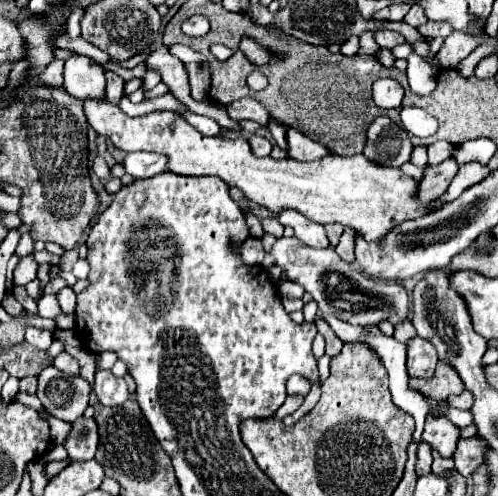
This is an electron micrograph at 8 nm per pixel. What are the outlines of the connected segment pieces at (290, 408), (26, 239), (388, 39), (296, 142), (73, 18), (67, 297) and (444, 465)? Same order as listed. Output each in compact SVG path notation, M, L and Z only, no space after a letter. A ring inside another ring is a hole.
M288 395L286 401L284 401L284 405L274 413L274 419L284 419L286 415L294 413L300 405L302 405L302 399L292 399L292 395Z
M22 233L20 243L18 243L18 247L16 247L16 255L18 255L18 257L26 257L26 255L32 253L32 251L34 251L34 239L32 239L32 235L30 235L30 233Z
M374 31L374 41L378 43L380 49L392 49L400 43L408 43L400 33L394 31Z
M288 127L286 131L286 141L288 141L288 157L296 159L296 161L316 161L318 157L326 157L328 149L324 149L324 145L306 139L300 131Z
M77 8L71 14L67 21L67 33L72 38L78 37L80 35L80 20L84 14L84 10Z
M64 287L64 289L58 293L58 301L60 301L60 307L62 307L64 313L74 313L76 293L74 293L70 287Z
M434 451L434 463L432 463L432 473L438 475L438 477L444 477L448 479L450 471L454 471L454 463L452 459L442 459L436 451Z

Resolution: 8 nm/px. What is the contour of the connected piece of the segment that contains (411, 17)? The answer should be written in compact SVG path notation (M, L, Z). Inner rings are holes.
M412 5L412 9L410 9L408 15L404 17L404 21L406 21L408 25L412 25L412 27L418 27L418 25L422 25L422 23L428 21L428 19L426 19L426 15L424 15L424 11L422 11L420 7Z

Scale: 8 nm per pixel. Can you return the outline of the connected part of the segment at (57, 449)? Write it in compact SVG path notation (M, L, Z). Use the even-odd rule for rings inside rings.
M53 444L43 455L43 459L45 459L46 462L61 461L66 459L67 456L67 451L62 445Z

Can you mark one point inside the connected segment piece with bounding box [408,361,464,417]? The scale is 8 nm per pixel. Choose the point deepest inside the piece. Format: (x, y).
(445, 383)

